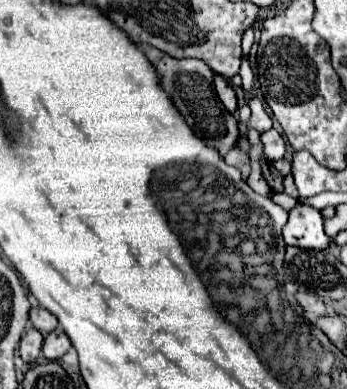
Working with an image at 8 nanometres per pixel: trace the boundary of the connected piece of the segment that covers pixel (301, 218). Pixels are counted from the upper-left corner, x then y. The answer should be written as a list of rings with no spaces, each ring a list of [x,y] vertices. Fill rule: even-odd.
[[[296,204],[290,210],[290,218],[282,234],[288,246],[324,250],[324,246],[330,244],[330,238],[324,232],[322,214],[308,204]]]

